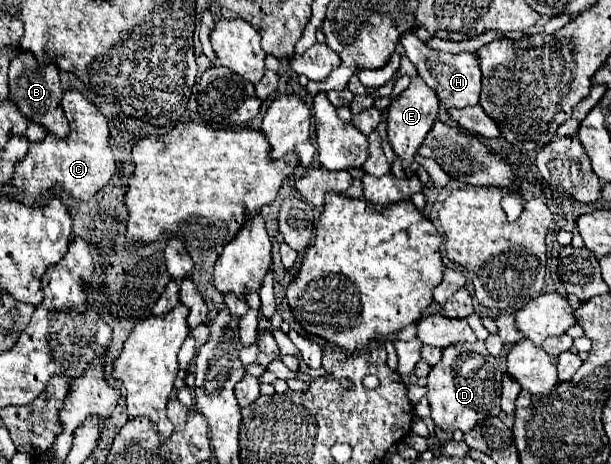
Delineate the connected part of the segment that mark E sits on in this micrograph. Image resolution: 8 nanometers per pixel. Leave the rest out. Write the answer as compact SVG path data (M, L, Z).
M420 76L412 78L410 86L390 104L390 108L388 108L388 140L390 140L390 146L396 152L396 156L402 160L402 168L408 168L414 162L418 146L430 132L436 116L438 116L436 92L432 88L428 88Z

